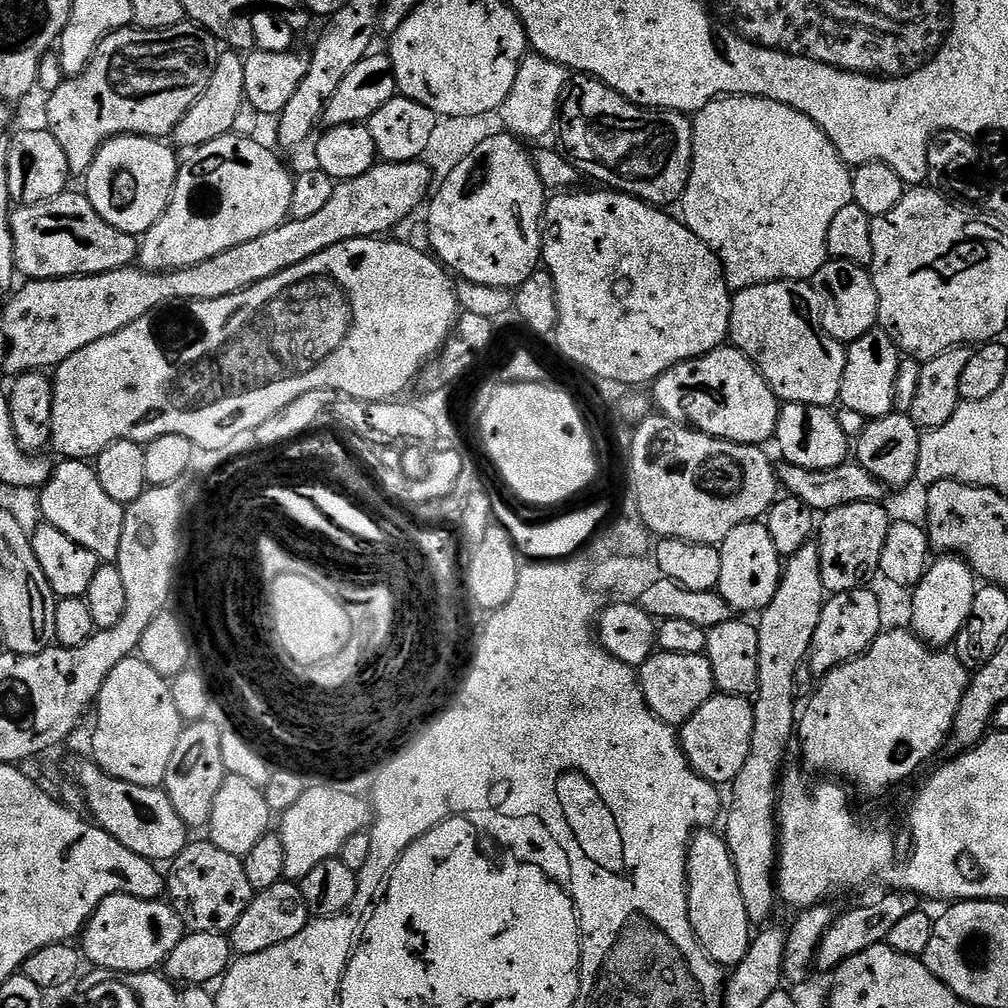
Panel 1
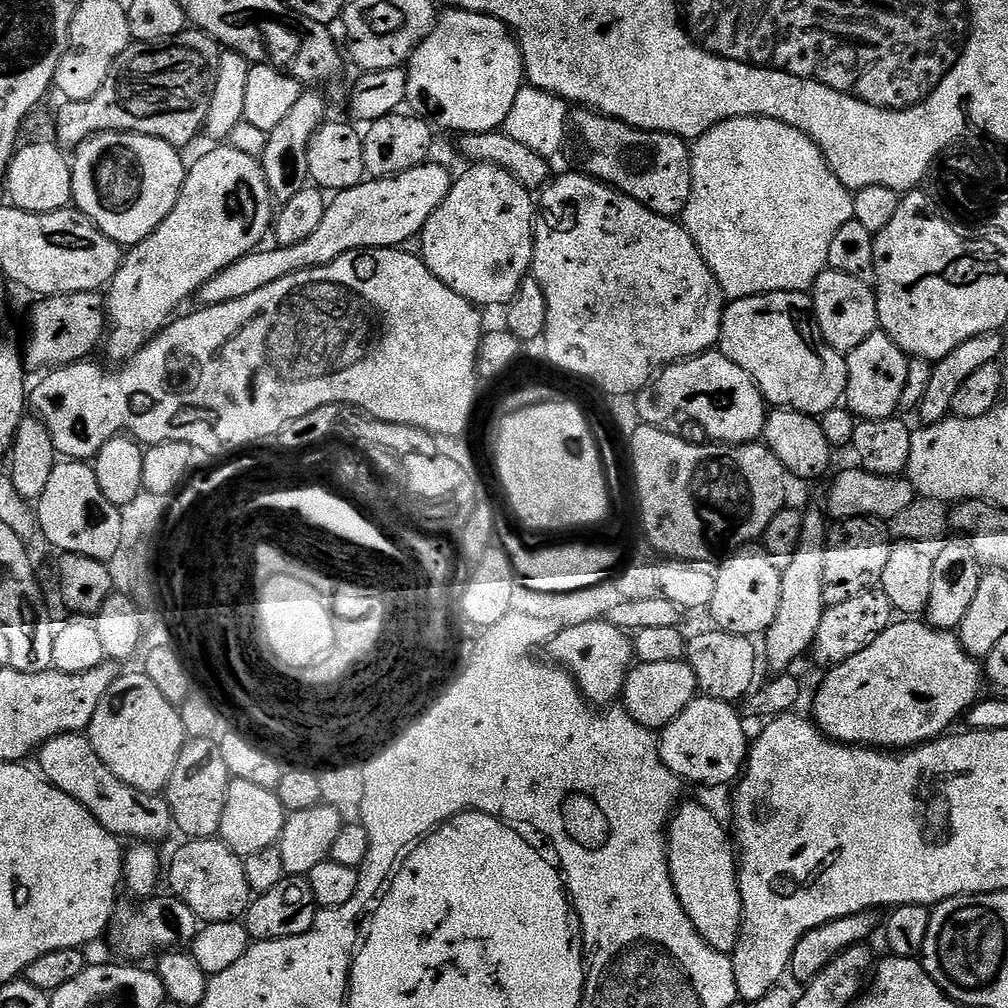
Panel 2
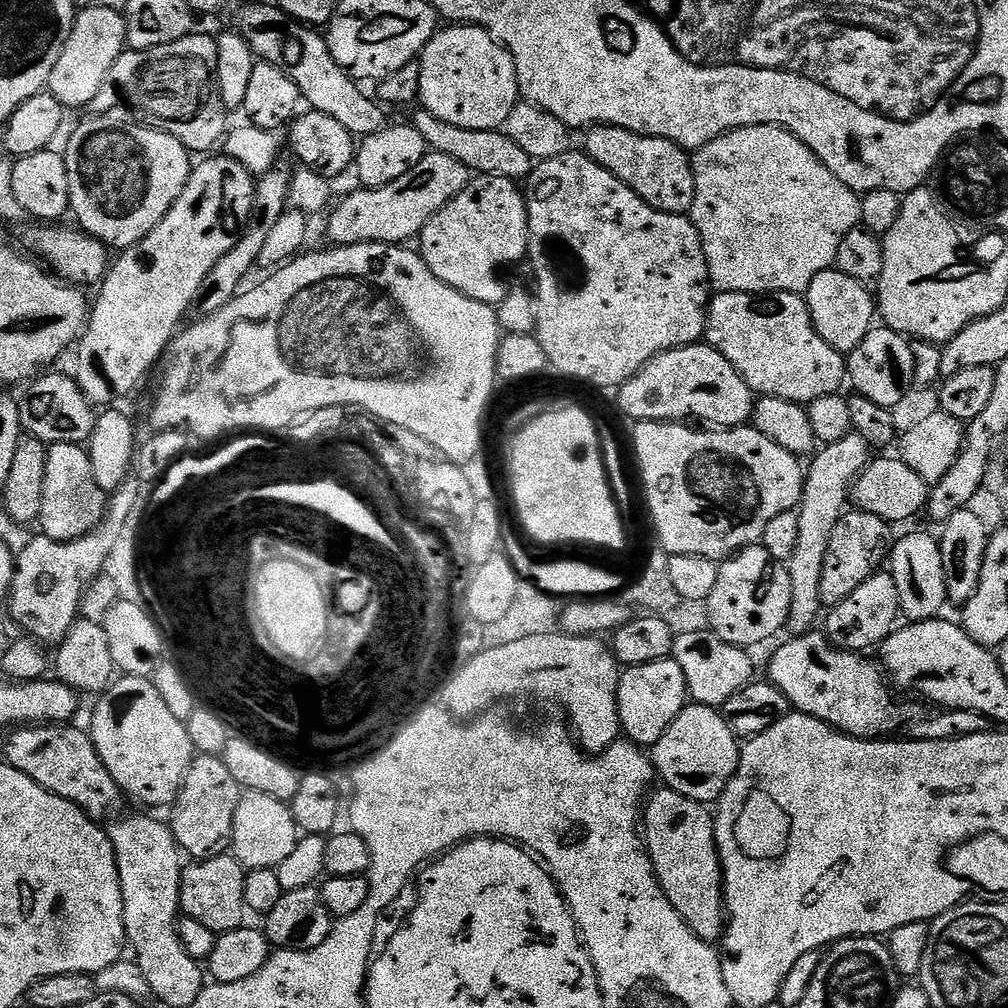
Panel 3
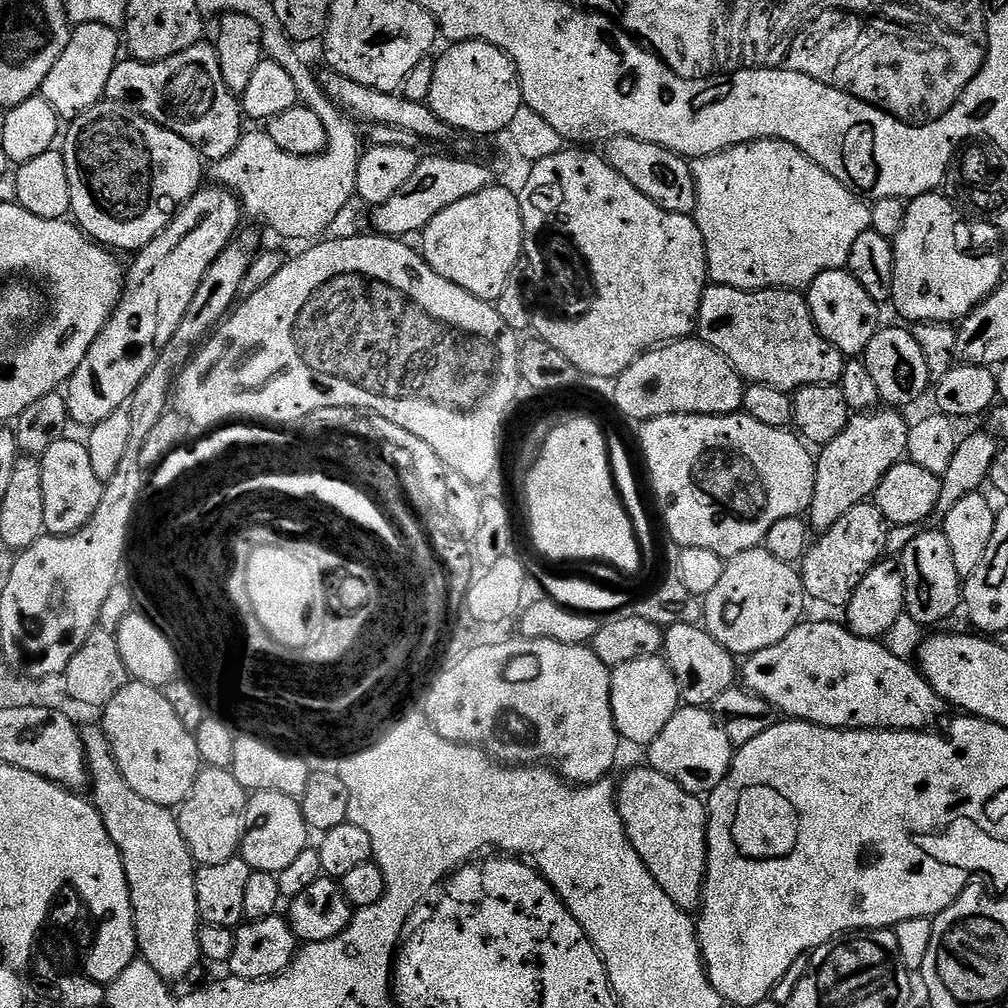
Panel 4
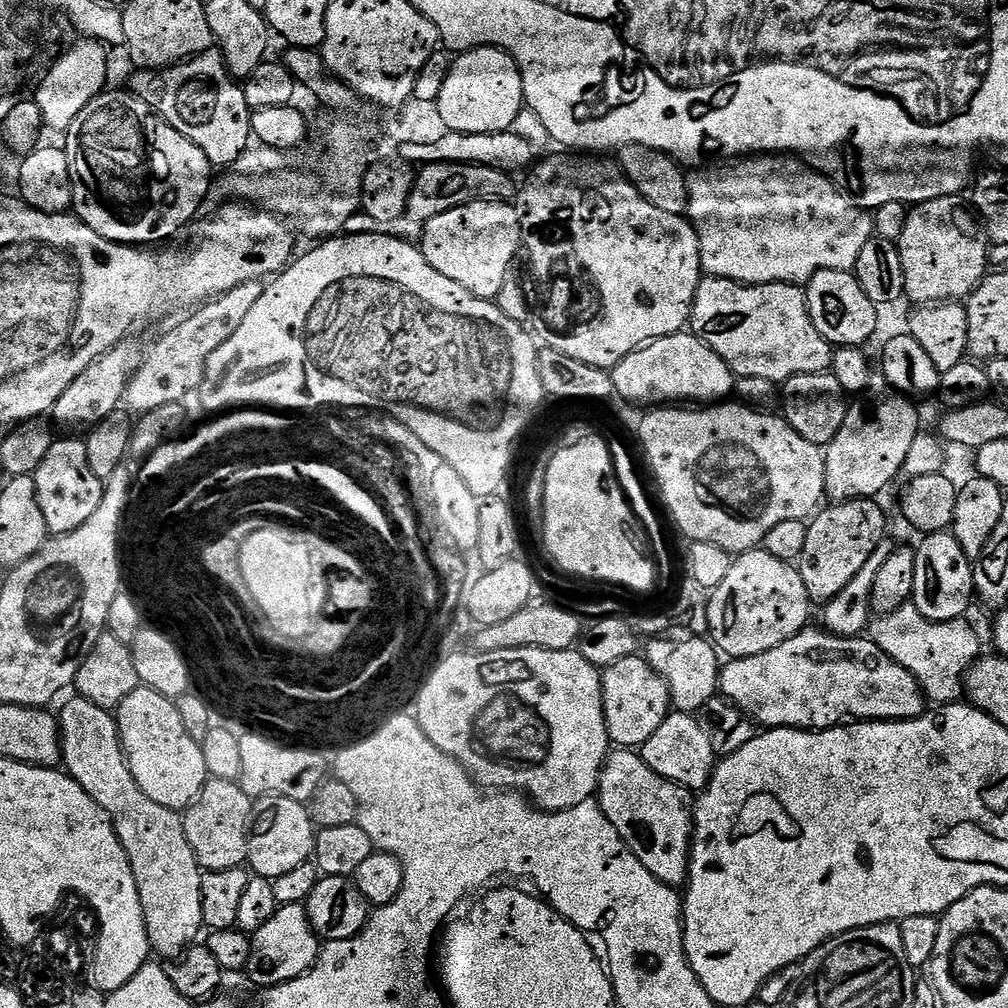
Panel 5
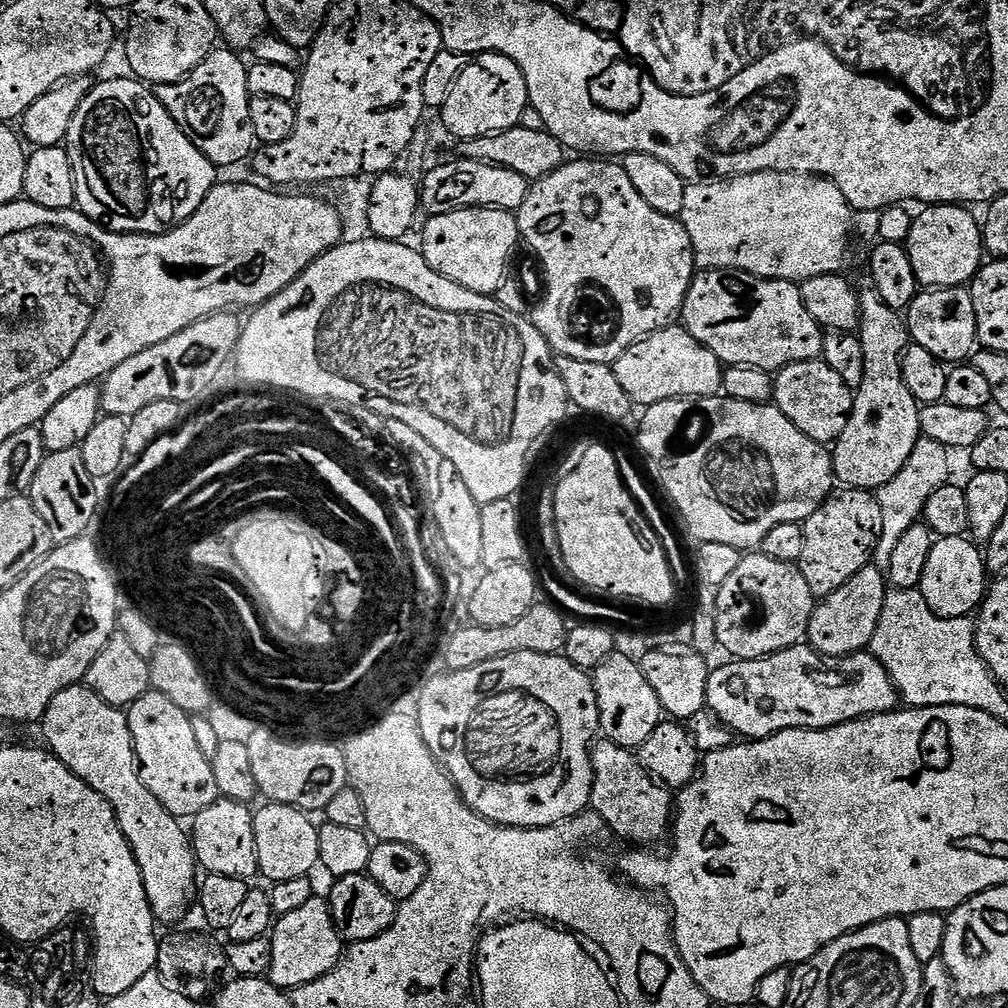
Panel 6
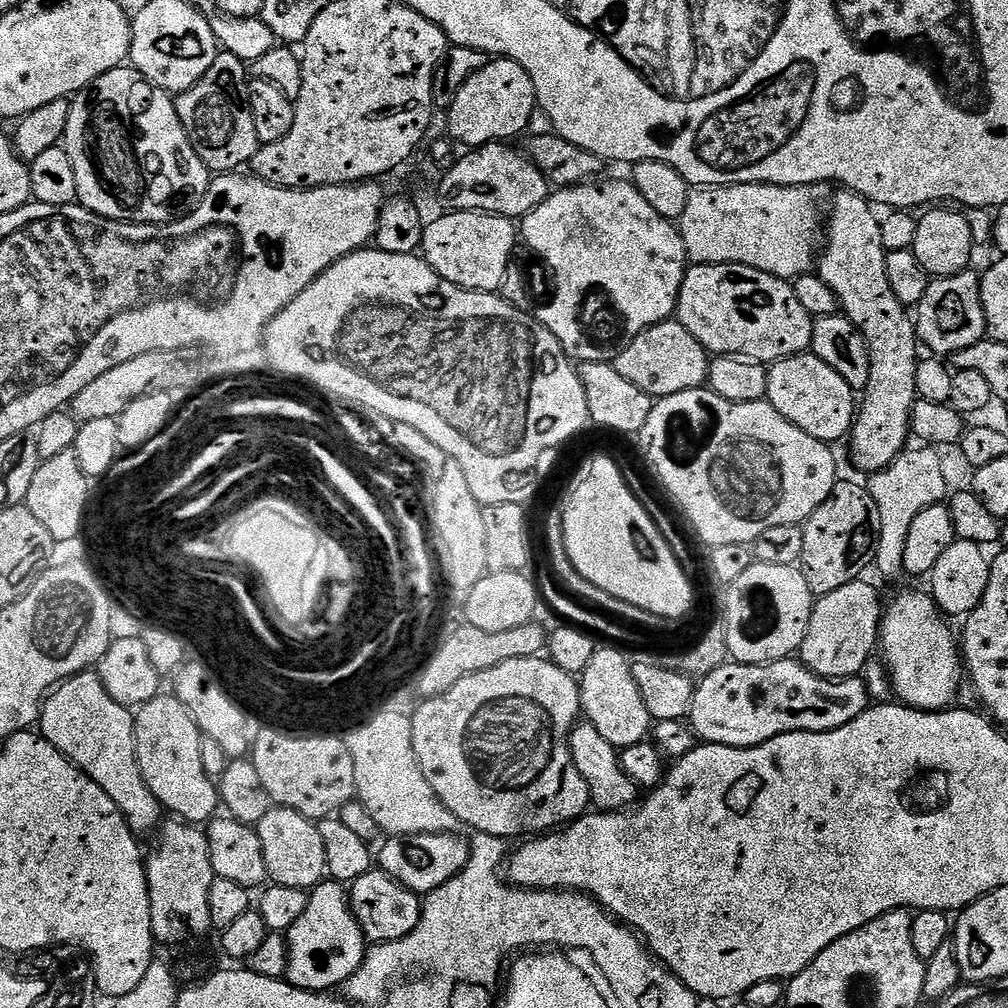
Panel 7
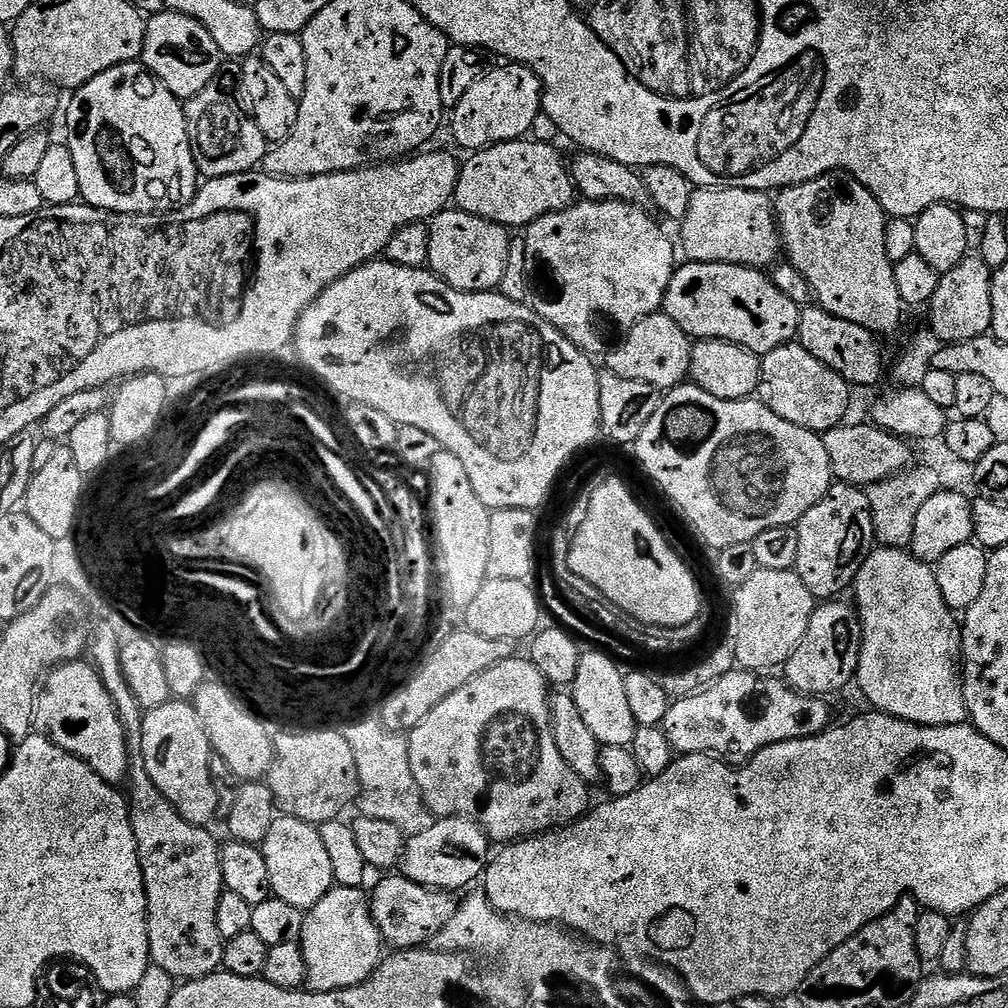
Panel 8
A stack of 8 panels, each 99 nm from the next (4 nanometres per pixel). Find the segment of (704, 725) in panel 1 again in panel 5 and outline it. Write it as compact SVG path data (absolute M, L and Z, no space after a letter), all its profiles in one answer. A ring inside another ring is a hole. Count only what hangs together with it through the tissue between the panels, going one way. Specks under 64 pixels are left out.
M673 711L646 738L646 742L641 744L639 749L640 757L654 770L654 774L662 774L670 782L680 784L689 790L702 790L710 782L712 771L716 769L718 757L706 730L702 730L699 719L695 715Z

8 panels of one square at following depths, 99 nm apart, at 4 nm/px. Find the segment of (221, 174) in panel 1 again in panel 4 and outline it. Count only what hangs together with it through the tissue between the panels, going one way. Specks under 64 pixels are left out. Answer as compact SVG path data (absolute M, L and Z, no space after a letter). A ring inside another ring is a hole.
M221 186L201 187L177 211L176 217L166 225L162 234L158 234L144 248L135 253L132 265L127 265L124 287L120 301L116 304L112 316L106 326L94 338L94 346L86 350L86 358L82 358L82 366L74 370L66 385L68 414L73 425L91 426L102 422L102 418L110 418L110 414L121 411L129 403L139 383L146 378L158 359L160 351L170 338L187 312L184 300L194 298L194 290L198 290L198 282L202 282L202 274L211 266L218 254L222 254L225 246L232 241L241 227L242 205L231 189Z

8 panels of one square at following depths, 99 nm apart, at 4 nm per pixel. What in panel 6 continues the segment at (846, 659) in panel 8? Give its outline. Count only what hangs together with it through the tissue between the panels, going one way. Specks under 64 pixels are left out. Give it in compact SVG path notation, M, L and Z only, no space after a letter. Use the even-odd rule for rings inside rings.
M869 566L858 570L846 586L834 590L834 594L823 597L813 607L808 623L807 643L825 658L853 656L855 652L865 651L878 630L878 618L882 614L882 602L886 598L889 585L881 569Z

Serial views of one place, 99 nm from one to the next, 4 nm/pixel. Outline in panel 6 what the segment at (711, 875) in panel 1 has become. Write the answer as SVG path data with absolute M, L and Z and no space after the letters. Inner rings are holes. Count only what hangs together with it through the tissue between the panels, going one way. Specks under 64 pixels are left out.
M601 739L591 749L592 754L592 803L591 811L598 813L608 824L609 833L629 840L632 846L652 846L659 840L667 841L674 823L674 796L671 791L640 765L635 751L618 746L614 742Z

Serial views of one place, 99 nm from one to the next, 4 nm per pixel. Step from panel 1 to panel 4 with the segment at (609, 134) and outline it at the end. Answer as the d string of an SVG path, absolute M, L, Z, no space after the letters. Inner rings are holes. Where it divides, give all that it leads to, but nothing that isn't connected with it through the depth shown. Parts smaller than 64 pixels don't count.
M615 136L603 145L602 155L634 190L646 194L650 202L662 206L662 210L670 210L674 214L692 216L696 211L696 183L691 163L677 152L666 150L654 142L642 142L629 136Z

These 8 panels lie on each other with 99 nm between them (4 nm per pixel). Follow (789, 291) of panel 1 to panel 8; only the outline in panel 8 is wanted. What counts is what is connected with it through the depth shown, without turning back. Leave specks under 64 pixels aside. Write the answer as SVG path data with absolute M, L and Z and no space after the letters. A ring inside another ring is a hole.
M684 262L677 267L670 278L670 286L666 290L663 313L674 318L678 326L693 341L725 340L731 344L742 346L763 358L770 350L778 350L778 346L790 344L796 340L801 305L790 302L778 286L774 286L771 275L758 268L747 268L744 264L698 264Z

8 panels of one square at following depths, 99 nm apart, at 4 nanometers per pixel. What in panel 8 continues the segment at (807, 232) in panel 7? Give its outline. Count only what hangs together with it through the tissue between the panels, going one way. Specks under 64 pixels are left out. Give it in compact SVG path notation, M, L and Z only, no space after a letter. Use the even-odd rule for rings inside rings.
M696 188L690 198L690 210L686 210L679 228L683 255L685 252L689 261L698 264L744 264L747 268L764 270L775 265L776 255L782 252L774 204L767 192Z

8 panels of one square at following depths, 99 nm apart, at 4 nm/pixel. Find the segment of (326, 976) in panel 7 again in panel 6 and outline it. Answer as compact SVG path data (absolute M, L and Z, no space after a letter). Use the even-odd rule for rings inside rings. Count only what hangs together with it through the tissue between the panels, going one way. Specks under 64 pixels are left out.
M316 894L312 895L310 902L306 902L306 906L279 917L272 925L270 939L272 945L267 979L281 990L295 990L330 974L346 951L346 941L334 926L327 899Z

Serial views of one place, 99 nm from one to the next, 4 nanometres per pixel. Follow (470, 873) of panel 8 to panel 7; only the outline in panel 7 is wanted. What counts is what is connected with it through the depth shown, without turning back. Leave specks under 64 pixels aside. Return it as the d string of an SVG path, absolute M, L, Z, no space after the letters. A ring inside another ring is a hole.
M427 832L417 836L393 836L385 839L385 844L378 848L378 868L391 880L397 880L411 892L427 894L438 890L450 878L454 878L468 861L470 847L467 839L451 832Z

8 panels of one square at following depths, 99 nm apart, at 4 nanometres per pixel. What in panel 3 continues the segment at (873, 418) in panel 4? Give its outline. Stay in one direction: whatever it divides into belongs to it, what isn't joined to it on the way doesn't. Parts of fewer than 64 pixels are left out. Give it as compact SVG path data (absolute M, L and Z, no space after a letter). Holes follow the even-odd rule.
M849 434L838 442L823 445L811 457L812 465L807 465L804 493L798 505L798 542L794 546L794 554L786 561L790 574L790 614L786 625L789 633L803 634L809 631L815 625L812 623L815 622L816 615L822 611L822 566L826 562L830 534L834 534L834 526L838 526L849 507L853 484L870 463L868 452L870 453L870 446L862 437Z

